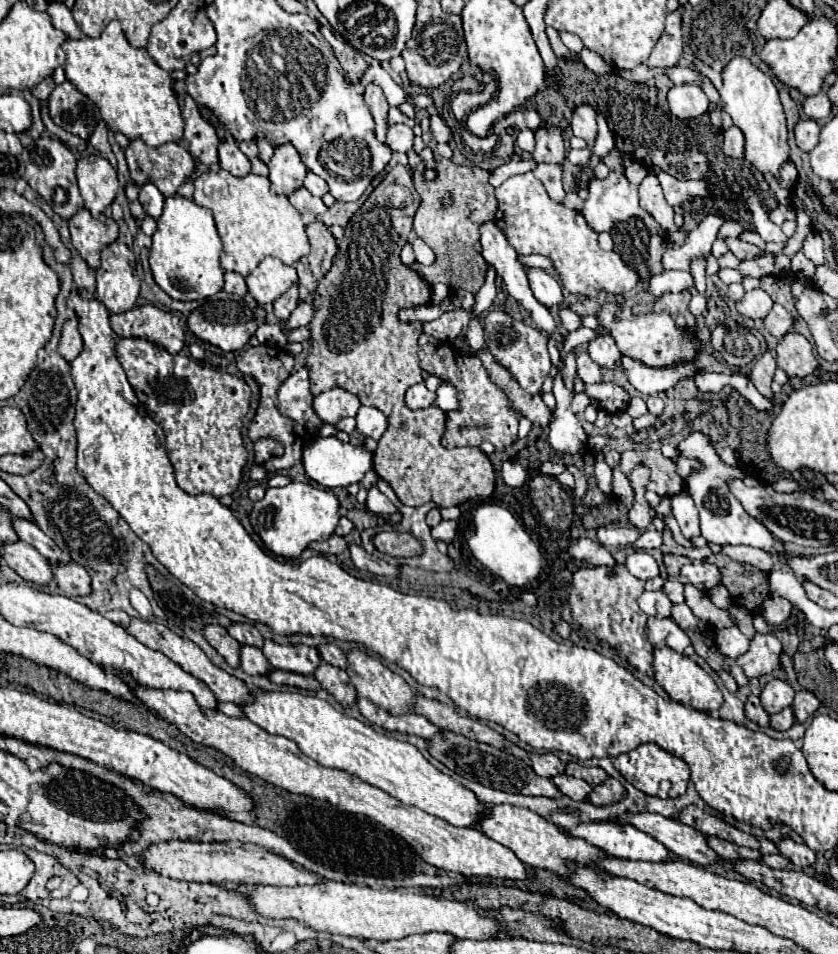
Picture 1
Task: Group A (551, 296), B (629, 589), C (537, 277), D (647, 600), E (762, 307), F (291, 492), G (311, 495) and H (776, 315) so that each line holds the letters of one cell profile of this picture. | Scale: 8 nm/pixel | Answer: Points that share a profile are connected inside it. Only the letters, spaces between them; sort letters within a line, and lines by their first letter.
A C
B
D
E
F G
H

